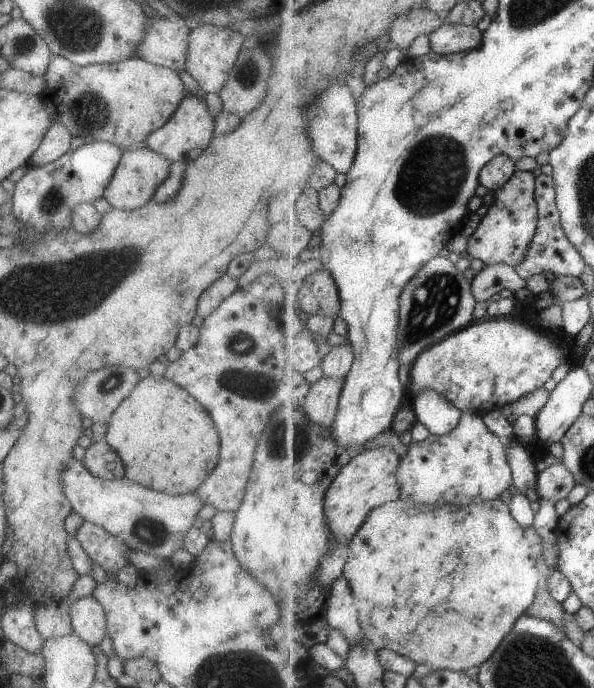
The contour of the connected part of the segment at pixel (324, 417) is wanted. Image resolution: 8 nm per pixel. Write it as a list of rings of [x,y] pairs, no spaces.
[[[315,375],[309,395],[302,405],[301,412],[313,422],[333,430],[337,418],[341,393],[344,392],[347,377],[334,378]]]

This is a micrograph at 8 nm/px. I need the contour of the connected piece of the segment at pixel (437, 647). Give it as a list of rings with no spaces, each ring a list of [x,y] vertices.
[[[395,500],[369,512],[369,517],[350,542],[351,556],[347,558],[343,574],[349,580],[353,590],[355,608],[359,612],[359,620],[366,638],[378,651],[388,649],[419,664],[427,664],[433,670],[464,672],[473,667],[481,667],[485,660],[493,656],[500,648],[501,642],[513,631],[517,620],[528,613],[531,604],[535,602],[539,588],[539,572],[535,568],[535,558],[531,554],[532,538],[527,530],[513,518],[511,508],[503,500],[489,500],[483,504],[416,504],[408,500]]]

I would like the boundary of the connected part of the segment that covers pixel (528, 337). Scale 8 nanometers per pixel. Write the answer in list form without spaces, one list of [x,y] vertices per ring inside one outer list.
[[[534,297],[528,304],[521,304],[527,308],[525,310],[513,310],[504,317],[484,317],[421,354],[411,366],[410,381],[407,385],[409,395],[417,396],[424,389],[434,389],[447,400],[451,400],[464,414],[472,413],[485,417],[487,412],[500,410],[505,404],[511,404],[542,388],[553,376],[557,366],[561,366],[570,357],[573,358],[573,348],[569,347],[570,343],[561,335],[563,328],[550,331],[536,325],[537,314],[541,311],[533,307],[533,299]]]

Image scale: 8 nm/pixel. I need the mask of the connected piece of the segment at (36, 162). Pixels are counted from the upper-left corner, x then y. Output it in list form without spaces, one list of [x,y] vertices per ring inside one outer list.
[[[52,124],[49,126],[49,129],[41,136],[39,147],[29,158],[28,166],[41,167],[57,160],[67,150],[70,150],[71,137],[69,130],[64,125]]]

